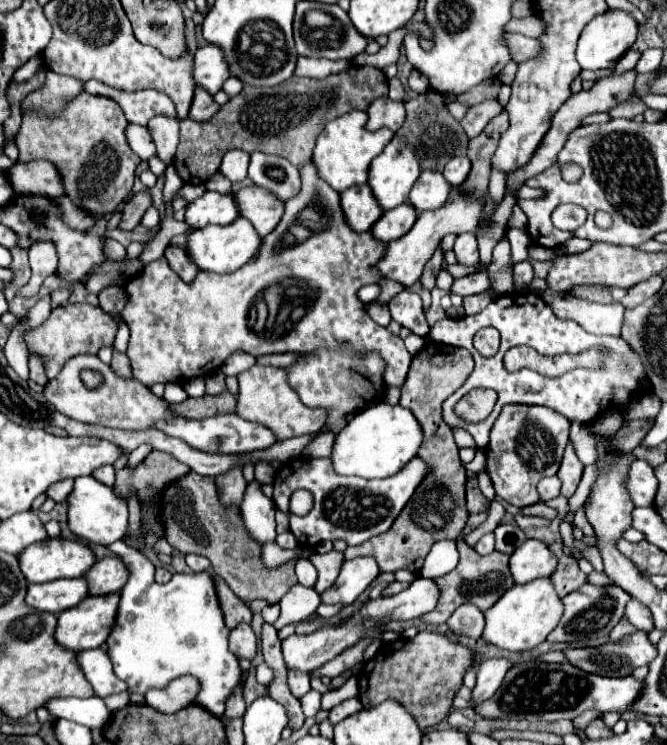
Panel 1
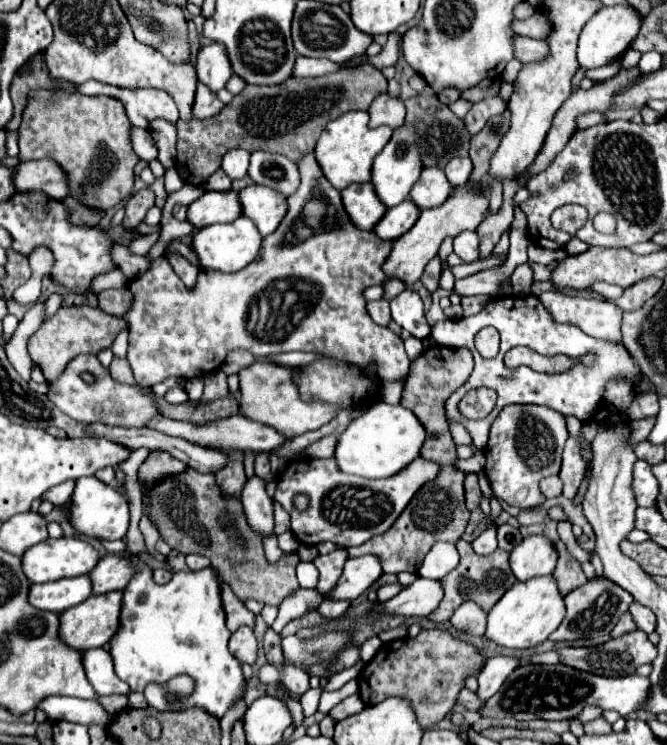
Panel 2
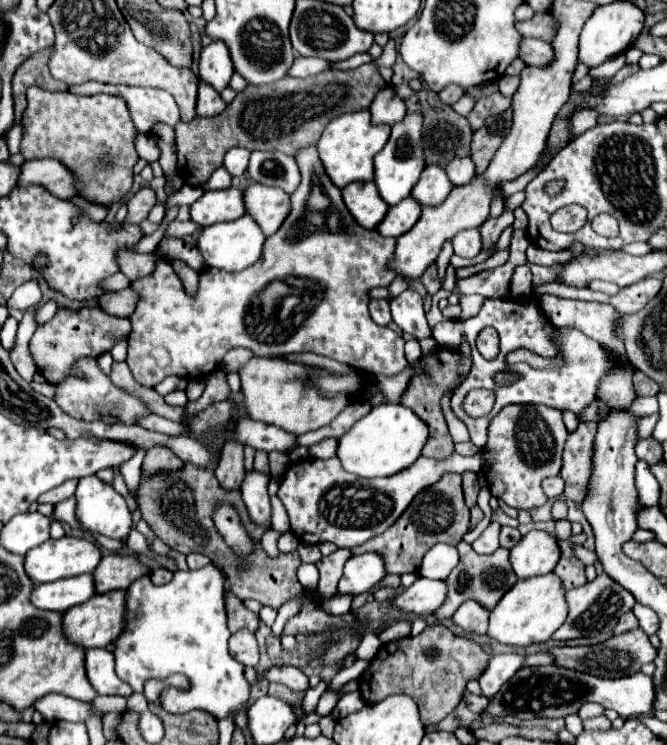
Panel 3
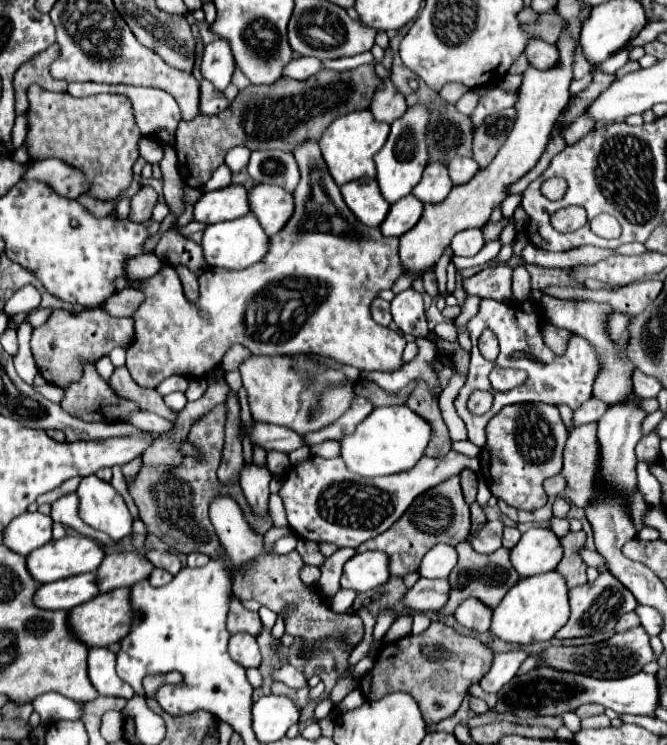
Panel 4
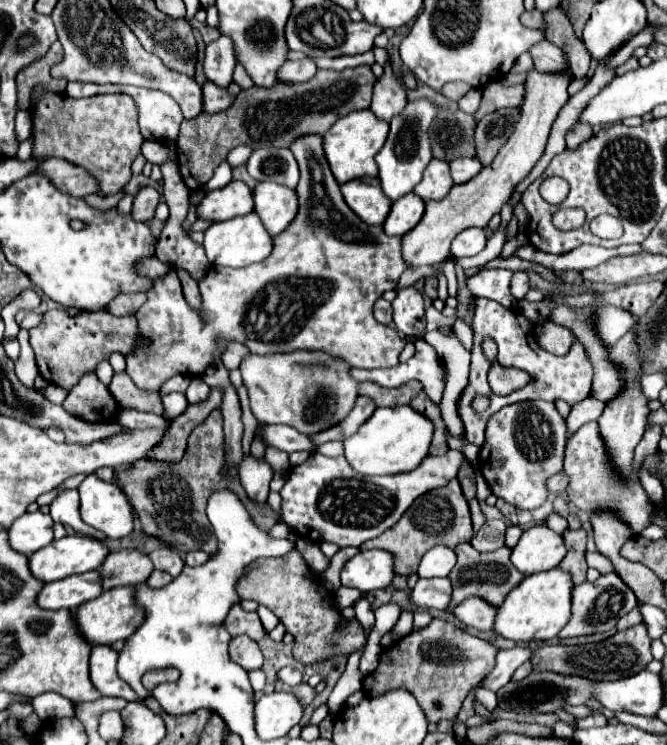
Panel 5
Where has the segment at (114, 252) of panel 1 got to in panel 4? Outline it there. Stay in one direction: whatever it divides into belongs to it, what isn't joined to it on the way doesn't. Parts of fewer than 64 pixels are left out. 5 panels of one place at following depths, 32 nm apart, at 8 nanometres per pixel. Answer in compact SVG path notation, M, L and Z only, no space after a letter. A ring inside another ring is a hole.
M148 252L148 254L138 254L134 258L130 258L126 264L126 272L132 280L142 280L142 278L148 278L148 276L154 276L162 262L154 256L154 252Z

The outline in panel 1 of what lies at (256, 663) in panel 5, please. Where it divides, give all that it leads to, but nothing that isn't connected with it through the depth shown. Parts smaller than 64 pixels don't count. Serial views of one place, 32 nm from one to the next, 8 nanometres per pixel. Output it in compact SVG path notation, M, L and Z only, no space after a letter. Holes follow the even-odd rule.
M238 624L234 630L230 630L230 650L238 658L254 658L258 648L258 638L252 632L250 624Z

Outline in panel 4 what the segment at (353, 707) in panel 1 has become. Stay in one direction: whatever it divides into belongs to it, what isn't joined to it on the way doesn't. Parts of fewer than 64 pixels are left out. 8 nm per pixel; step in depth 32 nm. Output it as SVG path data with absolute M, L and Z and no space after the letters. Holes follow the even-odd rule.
M355 689L349 693L340 703L339 711L344 714L348 710L360 707L364 702L364 696L360 689Z

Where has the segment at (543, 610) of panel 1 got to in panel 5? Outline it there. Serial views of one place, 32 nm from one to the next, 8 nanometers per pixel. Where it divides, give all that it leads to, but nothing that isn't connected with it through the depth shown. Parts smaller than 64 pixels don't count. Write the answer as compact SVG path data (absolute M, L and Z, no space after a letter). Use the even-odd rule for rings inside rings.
M558 568L524 578L516 588L510 590L506 600L498 606L494 632L518 644L554 638L560 628L564 628L564 624L568 624L570 620L570 590L570 576L566 572L560 572Z

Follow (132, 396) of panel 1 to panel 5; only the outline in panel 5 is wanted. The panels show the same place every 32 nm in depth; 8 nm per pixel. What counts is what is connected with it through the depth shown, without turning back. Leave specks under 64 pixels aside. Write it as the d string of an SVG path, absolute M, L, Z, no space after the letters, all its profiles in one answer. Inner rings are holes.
M94 372L82 376L80 382L68 390L62 408L86 422L114 422L124 410L124 406L112 396L110 388L104 386Z

